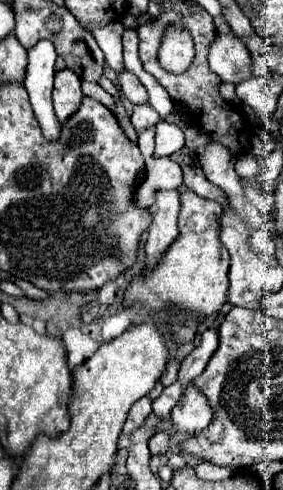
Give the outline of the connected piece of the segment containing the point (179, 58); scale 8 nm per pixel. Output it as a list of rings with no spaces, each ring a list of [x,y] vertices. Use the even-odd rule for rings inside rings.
[[[181,24],[169,26],[161,38],[161,48],[157,52],[159,64],[171,74],[181,74],[193,62],[193,54],[195,50],[191,34]]]

